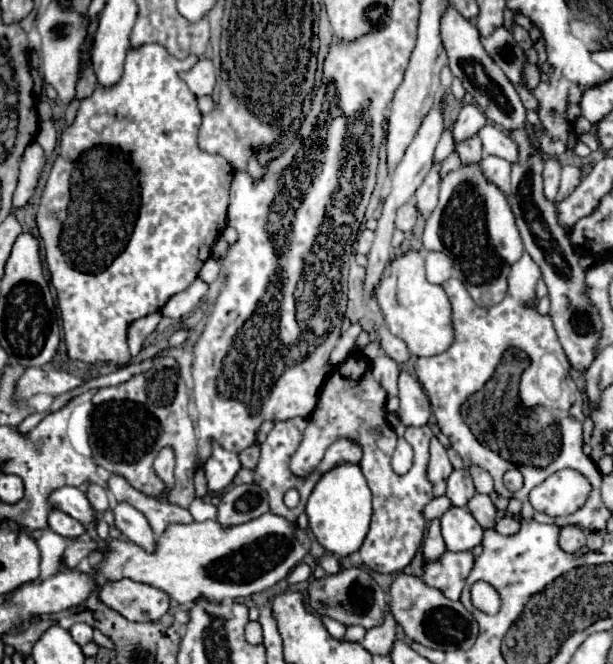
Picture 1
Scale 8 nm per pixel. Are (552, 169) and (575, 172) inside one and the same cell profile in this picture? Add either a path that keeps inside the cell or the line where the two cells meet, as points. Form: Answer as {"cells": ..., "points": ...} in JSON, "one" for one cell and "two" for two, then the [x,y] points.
{"cells":"two","points":[[555,201],[556,196],[559,192],[559,185],[561,182],[561,171],[565,163]]}

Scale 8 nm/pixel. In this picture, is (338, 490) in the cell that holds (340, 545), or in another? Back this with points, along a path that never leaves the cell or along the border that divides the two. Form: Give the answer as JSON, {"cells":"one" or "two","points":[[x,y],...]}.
{"cells":"one","points":[[336,531]]}

